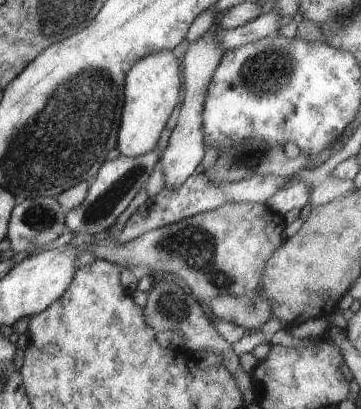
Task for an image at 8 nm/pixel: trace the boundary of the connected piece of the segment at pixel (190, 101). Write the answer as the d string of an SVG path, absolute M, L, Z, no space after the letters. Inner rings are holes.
M216 24L209 28L199 40L191 42L185 58L183 58L183 88L185 88L183 93L185 97L181 102L178 122L172 130L167 147L161 154L157 166L160 170L163 170L165 186L169 190L177 190L179 186L183 186L185 180L195 173L197 166L201 164L201 160L205 156L205 140L203 140L203 125L201 124L205 91L224 53L223 48L217 44L217 36L215 36L217 30L219 30L219 27Z

